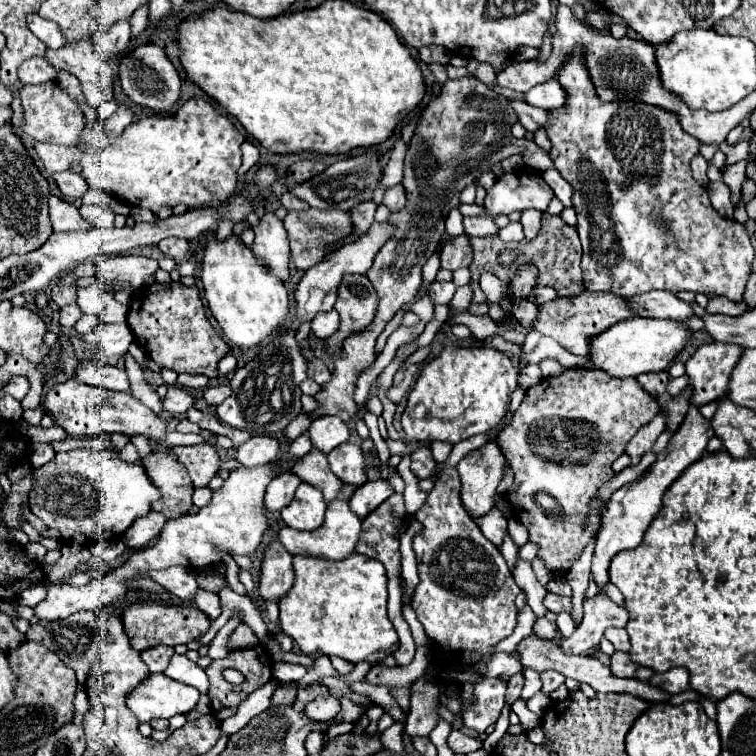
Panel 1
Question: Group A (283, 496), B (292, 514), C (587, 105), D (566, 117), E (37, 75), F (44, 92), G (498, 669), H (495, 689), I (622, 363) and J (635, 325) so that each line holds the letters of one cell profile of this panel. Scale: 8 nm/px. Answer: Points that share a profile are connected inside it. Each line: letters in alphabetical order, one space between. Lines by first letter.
A
B
C D
E
F
G
H
I J

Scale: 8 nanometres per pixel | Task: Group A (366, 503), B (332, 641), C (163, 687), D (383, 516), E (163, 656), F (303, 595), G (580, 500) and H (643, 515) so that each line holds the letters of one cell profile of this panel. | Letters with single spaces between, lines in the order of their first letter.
A
B F
C
D
E
G
H

